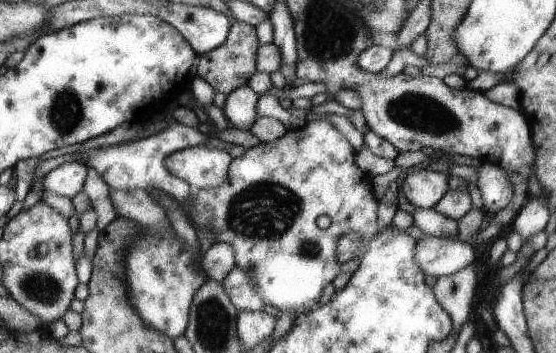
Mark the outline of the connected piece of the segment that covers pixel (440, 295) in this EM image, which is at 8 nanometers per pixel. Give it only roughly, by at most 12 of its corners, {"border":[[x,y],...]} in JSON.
{"border":[[474,262],[431,286],[450,318],[450,337],[472,313]]}

